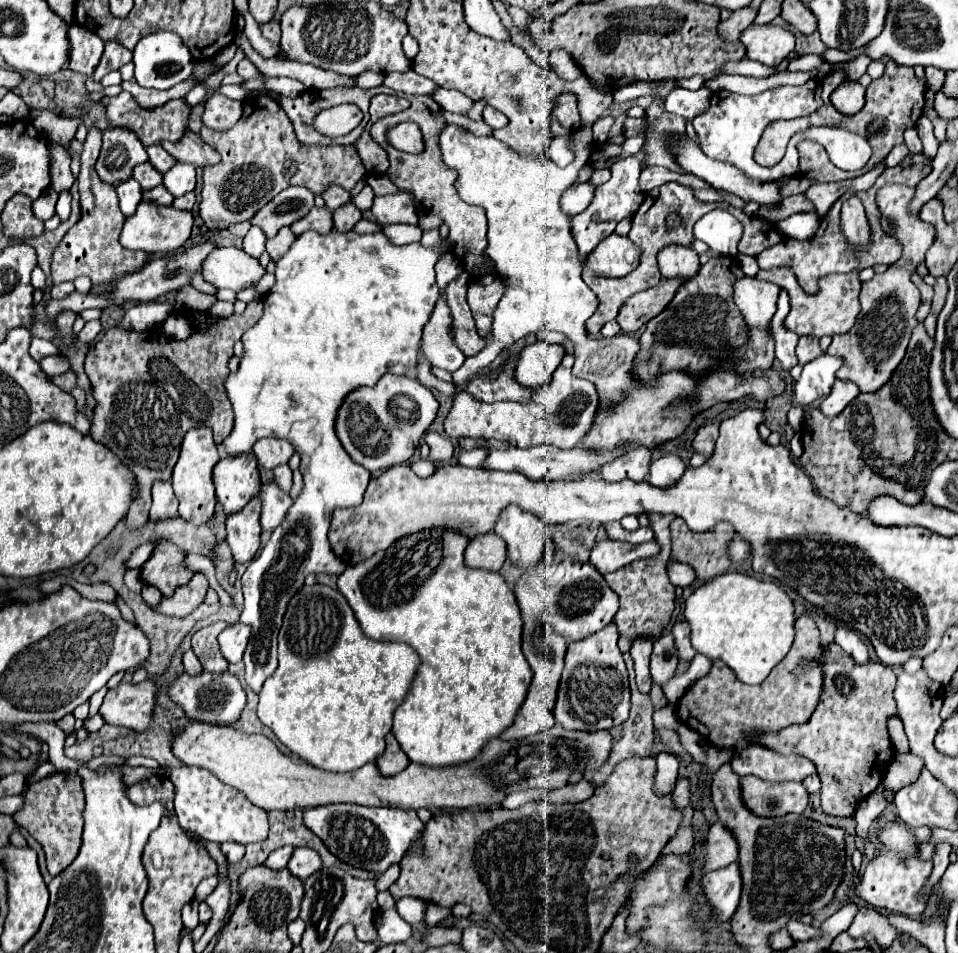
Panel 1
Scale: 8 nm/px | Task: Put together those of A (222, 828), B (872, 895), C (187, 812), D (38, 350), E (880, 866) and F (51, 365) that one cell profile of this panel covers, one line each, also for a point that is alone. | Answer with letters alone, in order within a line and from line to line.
A C
B E
D
F

